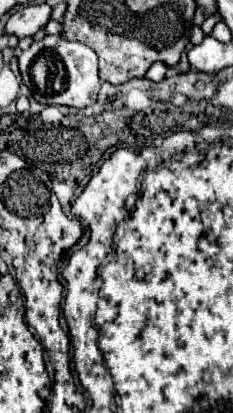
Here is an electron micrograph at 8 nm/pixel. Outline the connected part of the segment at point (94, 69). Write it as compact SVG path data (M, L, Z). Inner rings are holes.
M46 36L32 42L28 50L20 52L18 66L26 88L42 106L64 104L72 108L86 108L98 98L98 54L82 42L70 42L62 36Z

